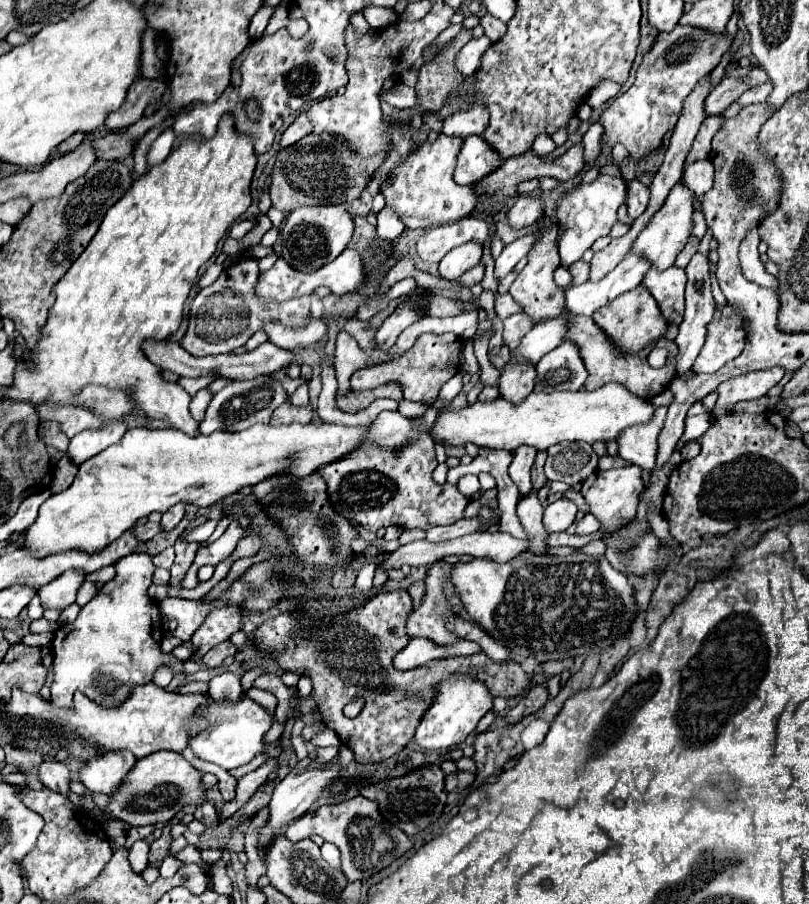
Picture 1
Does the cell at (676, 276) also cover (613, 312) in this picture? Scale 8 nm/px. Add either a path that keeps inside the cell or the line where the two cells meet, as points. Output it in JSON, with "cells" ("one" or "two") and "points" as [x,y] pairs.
{"cells":"two","points":[[642,284],[646,286],[646,289],[650,291],[653,298],[657,301],[667,324]]}

